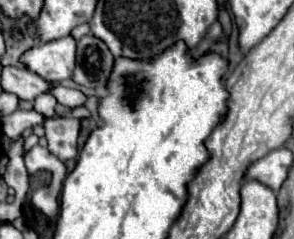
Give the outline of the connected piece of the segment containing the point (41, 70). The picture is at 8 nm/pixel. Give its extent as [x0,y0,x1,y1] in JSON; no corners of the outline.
[20,35,76,83]

